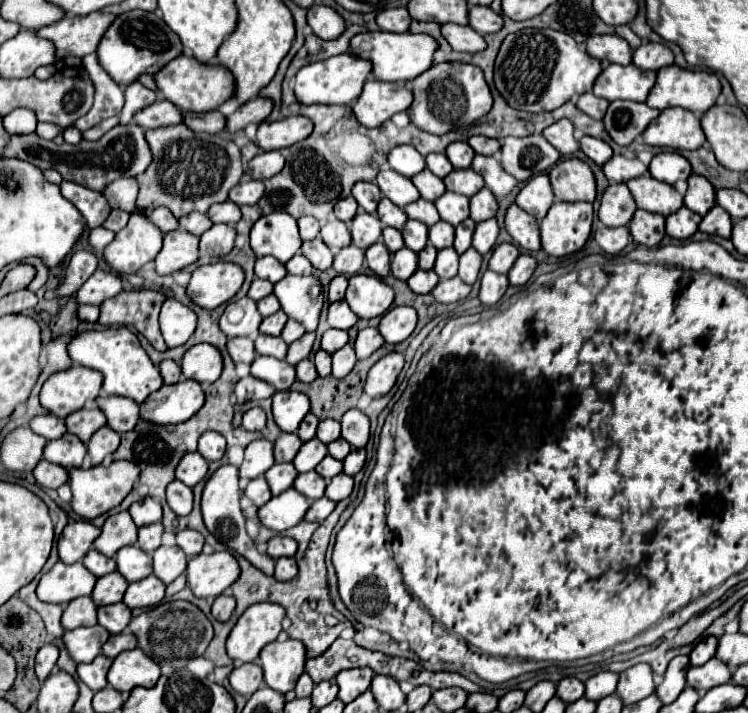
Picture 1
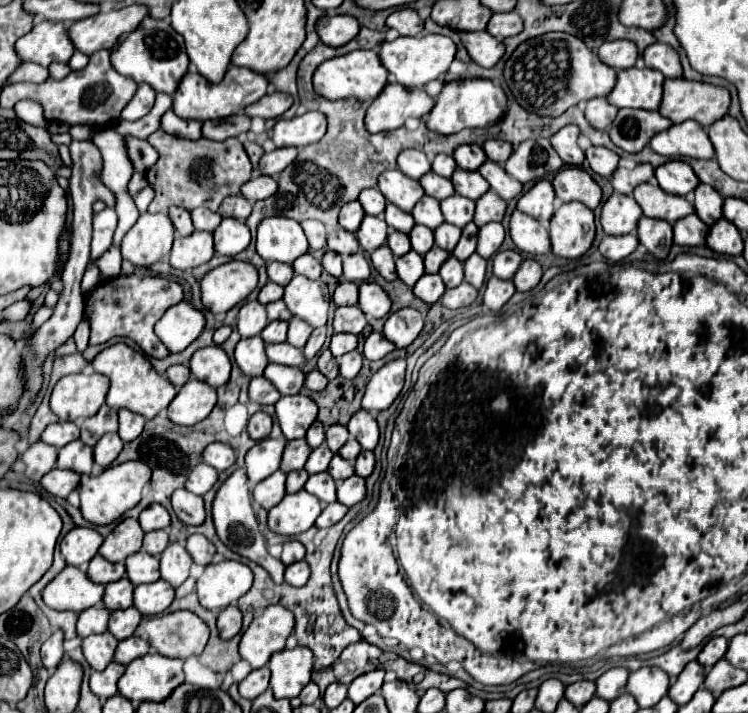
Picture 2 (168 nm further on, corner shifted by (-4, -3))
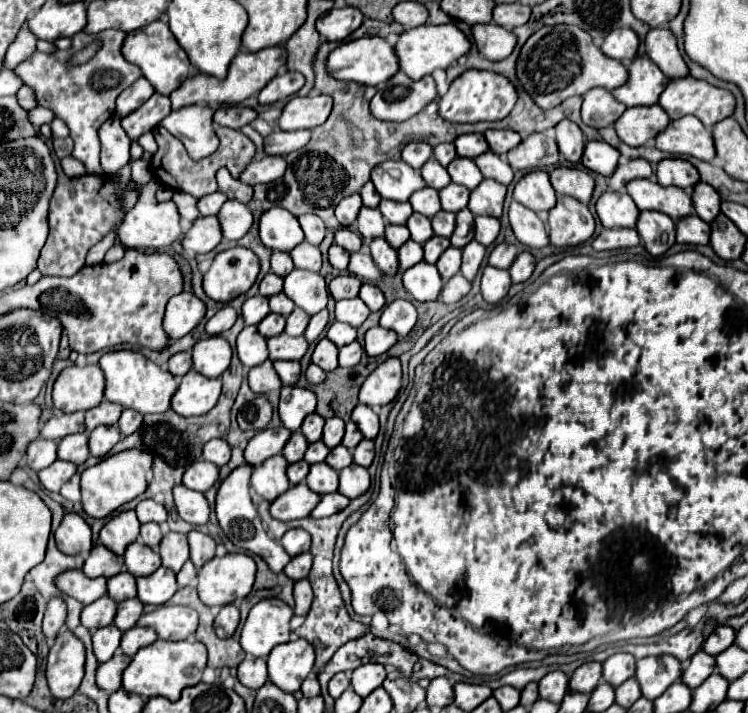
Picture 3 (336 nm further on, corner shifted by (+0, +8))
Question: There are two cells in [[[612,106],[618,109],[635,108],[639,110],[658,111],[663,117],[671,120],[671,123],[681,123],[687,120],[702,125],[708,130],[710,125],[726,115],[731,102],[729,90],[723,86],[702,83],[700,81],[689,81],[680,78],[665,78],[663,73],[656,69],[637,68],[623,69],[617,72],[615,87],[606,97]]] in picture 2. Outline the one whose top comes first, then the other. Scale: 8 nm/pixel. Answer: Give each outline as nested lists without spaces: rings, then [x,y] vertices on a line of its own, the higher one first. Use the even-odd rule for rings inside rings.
[[[623,69],[617,72],[615,87],[606,97],[612,106],[618,109],[635,108],[658,111],[662,103],[664,75],[656,69]]]
[[[665,78],[662,88],[662,103],[659,105],[658,113],[671,120],[671,123],[681,123],[687,120],[702,125],[703,129],[708,130],[710,125],[718,121],[720,117],[726,115],[731,102],[729,90],[723,86],[702,83],[700,81],[689,81],[680,78]]]

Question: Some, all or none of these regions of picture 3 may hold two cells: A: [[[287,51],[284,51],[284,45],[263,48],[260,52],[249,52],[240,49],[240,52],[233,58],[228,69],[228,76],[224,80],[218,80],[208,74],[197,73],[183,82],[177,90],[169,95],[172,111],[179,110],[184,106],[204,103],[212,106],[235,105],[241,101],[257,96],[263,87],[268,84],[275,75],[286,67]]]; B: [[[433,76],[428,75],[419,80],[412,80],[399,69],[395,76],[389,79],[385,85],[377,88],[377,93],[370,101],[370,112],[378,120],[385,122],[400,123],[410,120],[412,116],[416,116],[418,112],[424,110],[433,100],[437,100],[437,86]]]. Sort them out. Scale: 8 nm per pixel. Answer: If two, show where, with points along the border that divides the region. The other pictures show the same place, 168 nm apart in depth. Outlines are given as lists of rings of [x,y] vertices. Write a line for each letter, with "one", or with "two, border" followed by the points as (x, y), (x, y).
A: one
B: one

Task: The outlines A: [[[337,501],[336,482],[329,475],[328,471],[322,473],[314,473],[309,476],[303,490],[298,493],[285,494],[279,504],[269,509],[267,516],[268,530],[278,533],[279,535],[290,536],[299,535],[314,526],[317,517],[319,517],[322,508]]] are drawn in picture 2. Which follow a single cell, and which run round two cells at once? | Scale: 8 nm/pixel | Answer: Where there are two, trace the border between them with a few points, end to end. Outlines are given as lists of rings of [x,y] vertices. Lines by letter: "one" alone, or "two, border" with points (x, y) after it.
A: two, border (303, 488), (310, 492), (323, 506)

